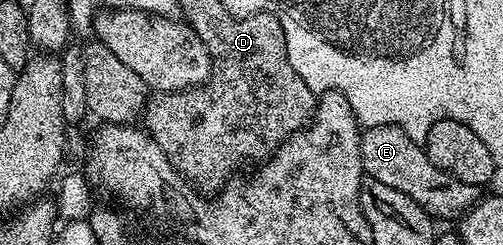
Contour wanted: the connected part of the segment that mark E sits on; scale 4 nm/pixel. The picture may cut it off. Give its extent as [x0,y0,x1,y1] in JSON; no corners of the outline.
[359,125,479,219]

